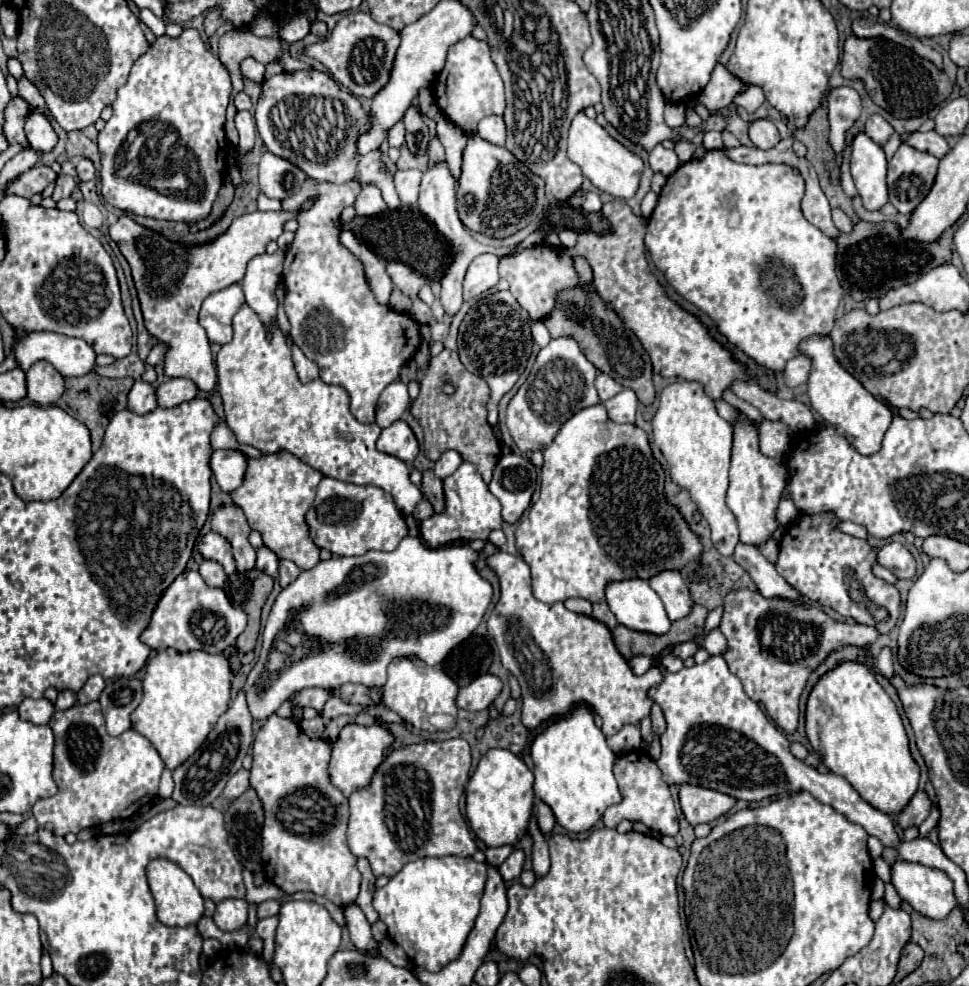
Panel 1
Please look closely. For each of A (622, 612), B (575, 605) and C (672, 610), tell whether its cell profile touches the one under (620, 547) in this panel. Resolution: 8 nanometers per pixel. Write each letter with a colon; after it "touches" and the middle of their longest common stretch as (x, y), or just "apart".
A: touches (620, 579)
B: touches (579, 597)
C: touches (661, 570)

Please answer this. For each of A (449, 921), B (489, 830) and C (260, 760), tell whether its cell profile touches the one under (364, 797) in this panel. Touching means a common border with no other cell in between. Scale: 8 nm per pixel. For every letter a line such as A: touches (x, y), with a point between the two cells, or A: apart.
A: touches (429, 856)
B: touches (468, 823)
C: touches (346, 829)

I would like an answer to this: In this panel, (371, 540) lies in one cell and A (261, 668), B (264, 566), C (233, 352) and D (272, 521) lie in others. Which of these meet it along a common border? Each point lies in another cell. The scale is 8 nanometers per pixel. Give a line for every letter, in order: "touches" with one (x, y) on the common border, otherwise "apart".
A: touches (371, 549)
B: apart
C: touches (371, 485)
D: touches (306, 515)

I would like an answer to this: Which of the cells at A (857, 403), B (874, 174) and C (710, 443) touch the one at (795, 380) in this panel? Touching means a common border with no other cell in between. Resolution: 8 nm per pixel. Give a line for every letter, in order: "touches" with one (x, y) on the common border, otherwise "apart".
A: touches (810, 365)
B: apart
C: apart

